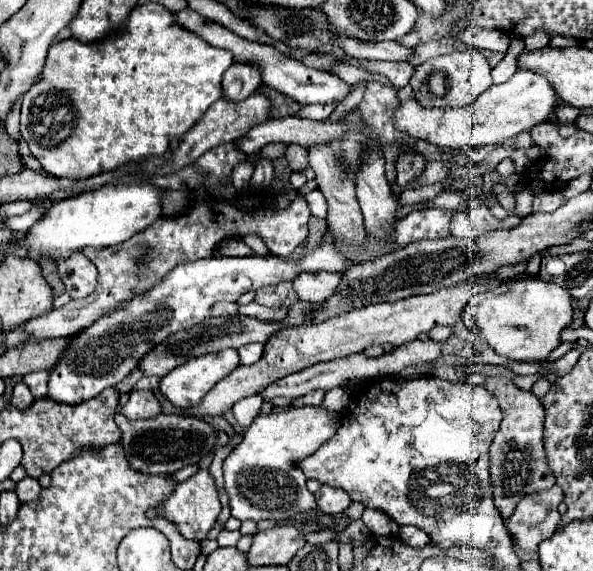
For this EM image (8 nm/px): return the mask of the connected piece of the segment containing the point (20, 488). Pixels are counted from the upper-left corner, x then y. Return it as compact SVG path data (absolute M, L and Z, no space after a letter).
M26 476L24 480L20 480L18 486L16 486L16 494L18 494L18 498L20 498L22 504L38 500L40 492L42 492L42 486L38 484L38 480L34 480L34 478L30 478L30 476Z

